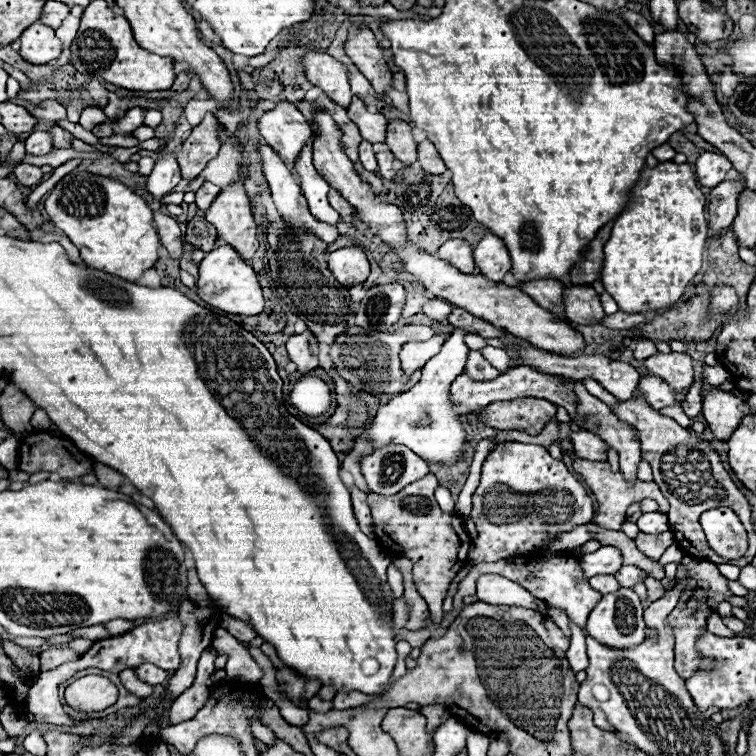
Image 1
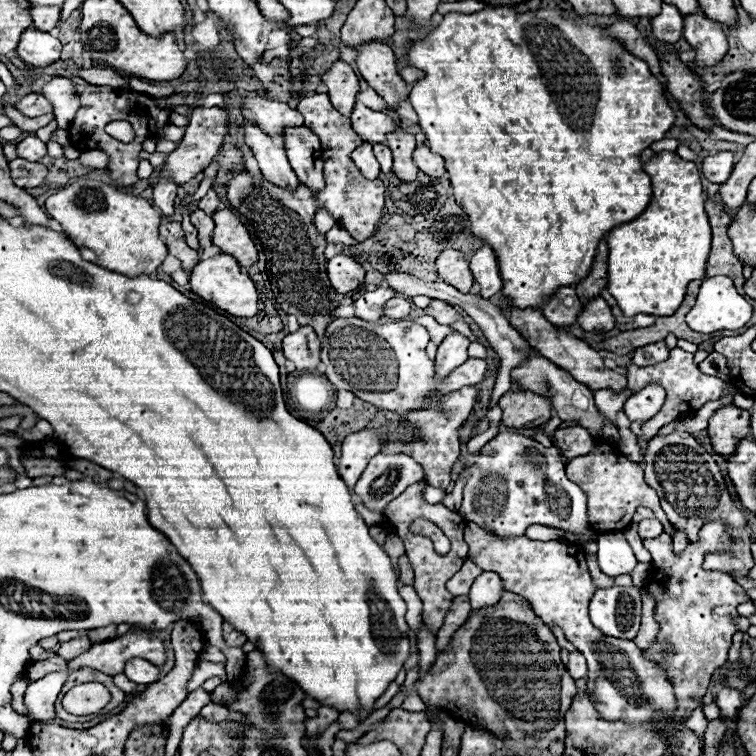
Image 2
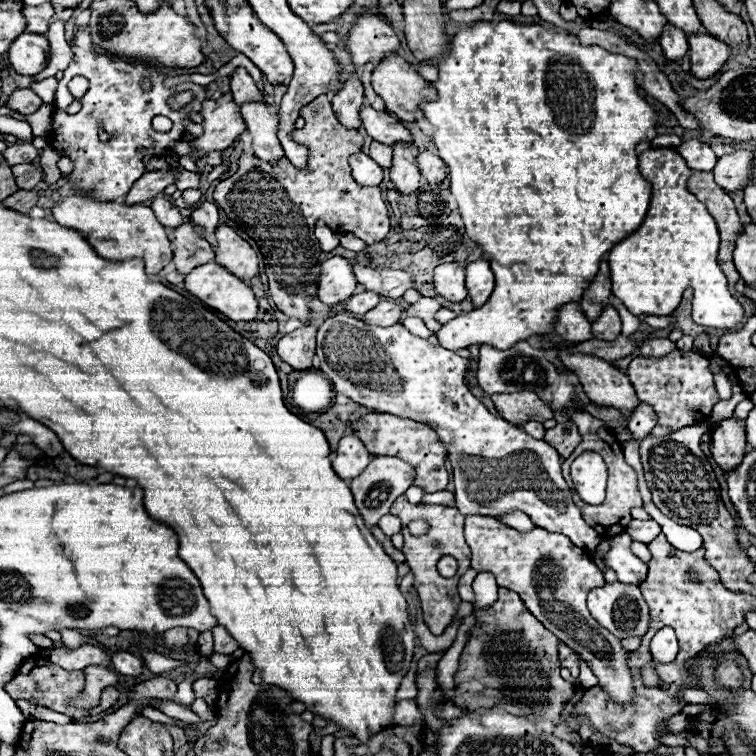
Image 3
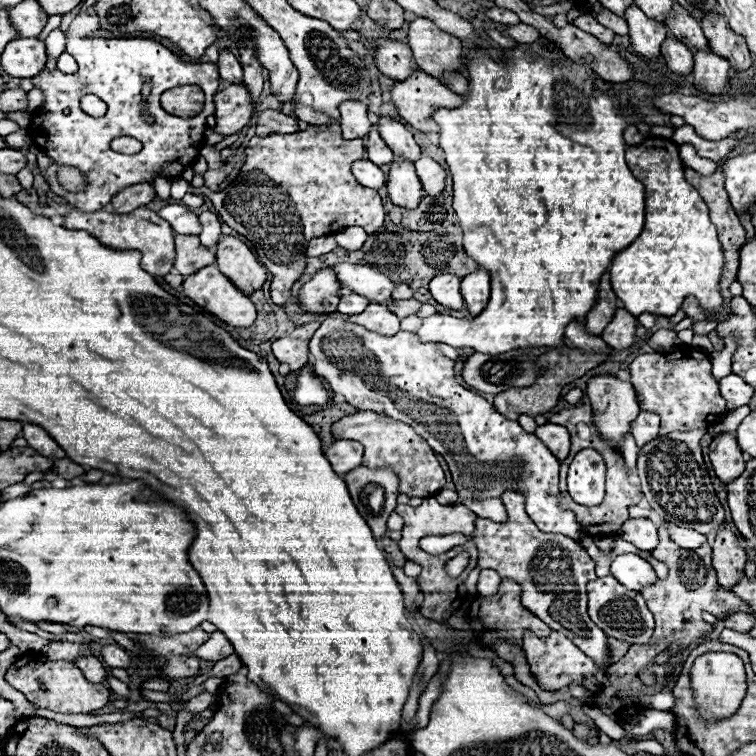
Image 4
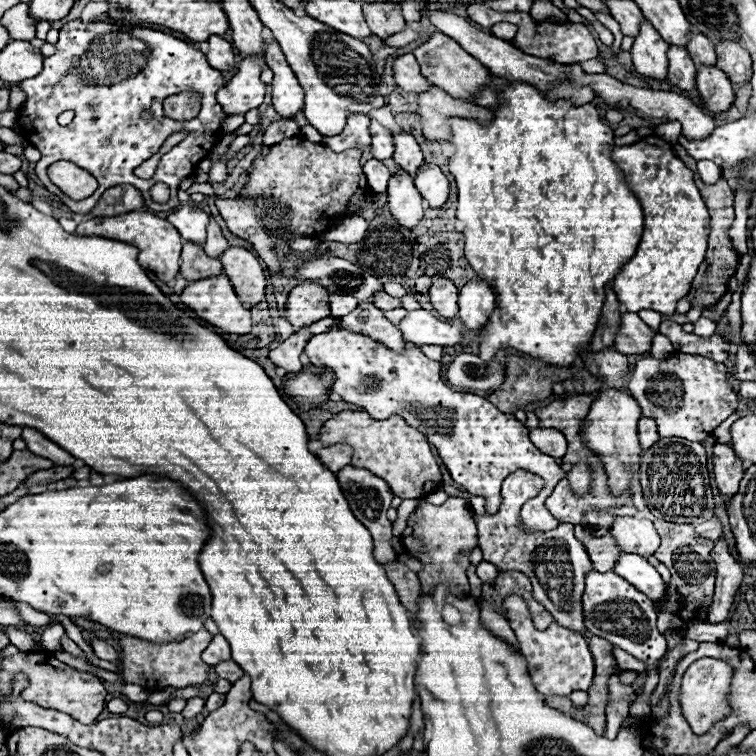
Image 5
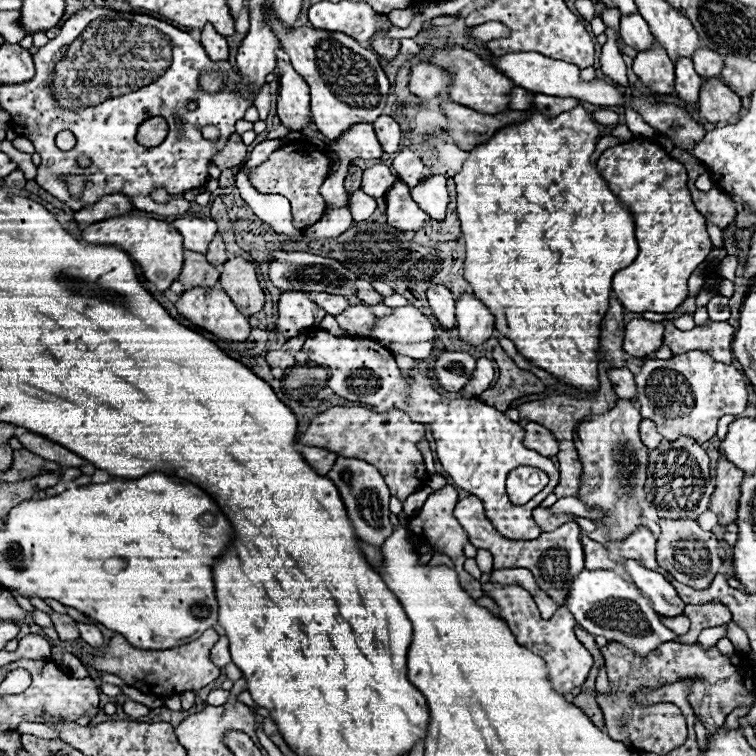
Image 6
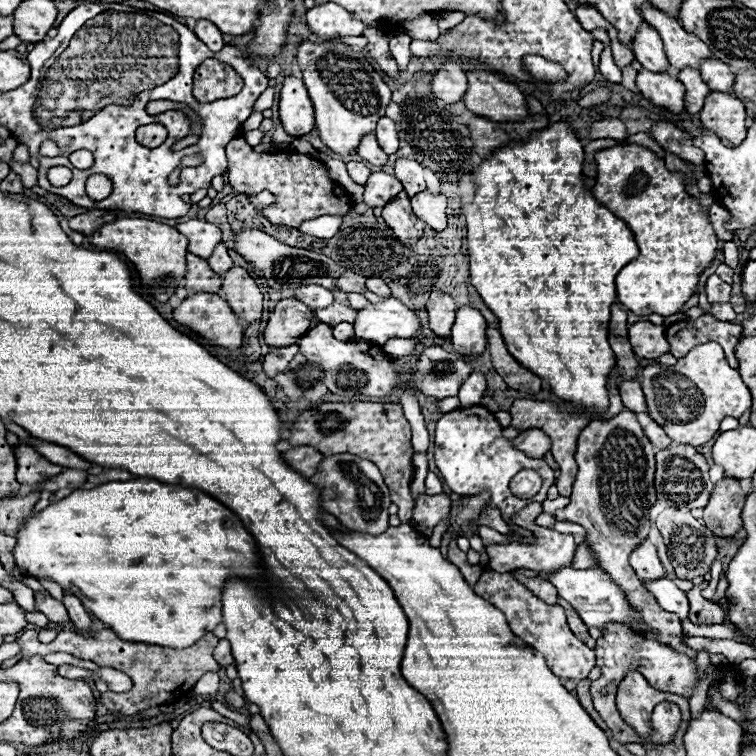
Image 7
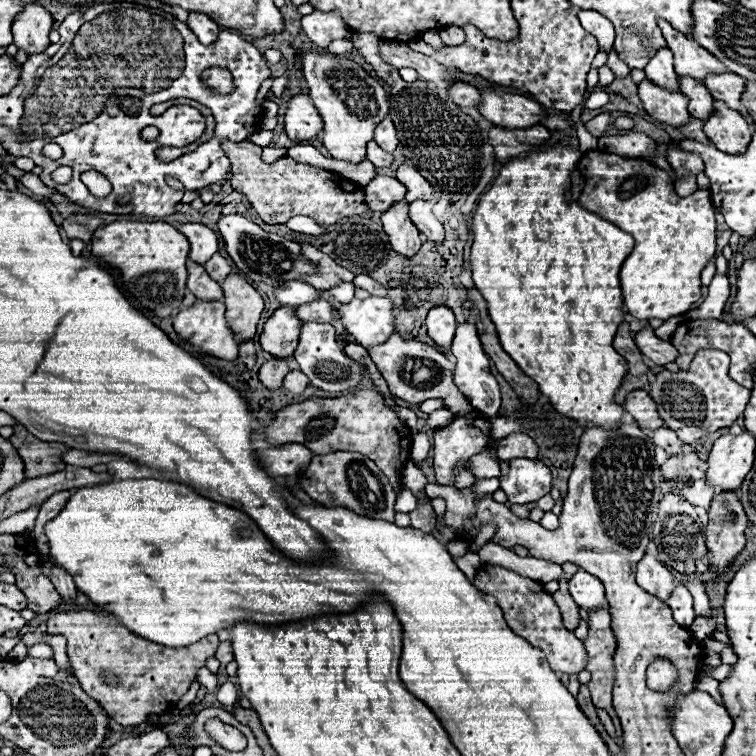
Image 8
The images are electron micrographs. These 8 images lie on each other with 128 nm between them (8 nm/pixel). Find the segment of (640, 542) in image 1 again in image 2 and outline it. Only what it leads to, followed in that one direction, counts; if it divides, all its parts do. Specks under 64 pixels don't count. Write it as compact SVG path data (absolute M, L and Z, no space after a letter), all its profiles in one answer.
M716 518L702 526L700 542L690 544L684 552L674 556L672 538L662 534L658 538L644 538L644 548L652 554L652 578L646 584L648 592L656 600L654 618L660 624L660 632L656 644L644 654L648 658L656 658L660 662L660 652L664 646L672 646L672 654L662 658L662 666L668 672L670 682L676 686L676 722L680 718L688 718L690 712L696 708L692 696L702 698L710 676L716 668L724 666L728 660L728 650L732 646L732 634L736 632L730 618L736 618L736 606L748 602L744 588L740 588L730 574L718 570L704 570L702 562L708 552L730 552L732 550L732 536L728 534L728 526L724 520Z

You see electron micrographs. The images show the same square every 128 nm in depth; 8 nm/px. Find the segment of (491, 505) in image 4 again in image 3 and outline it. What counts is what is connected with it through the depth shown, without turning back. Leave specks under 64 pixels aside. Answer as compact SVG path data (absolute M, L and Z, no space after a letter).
M522 512L506 514L506 516L502 518L502 522L508 524L508 526L512 526L512 528L516 528L516 530L520 530L520 532L530 532L530 530L534 530L532 520L530 520L526 514L522 514Z

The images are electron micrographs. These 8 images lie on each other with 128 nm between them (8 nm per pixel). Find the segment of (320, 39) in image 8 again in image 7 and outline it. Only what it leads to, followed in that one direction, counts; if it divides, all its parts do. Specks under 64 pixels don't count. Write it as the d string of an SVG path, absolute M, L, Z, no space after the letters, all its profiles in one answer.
M326 2L320 6L314 6L306 14L310 32L324 38L342 38L342 36L362 36L366 28L378 28L382 30L380 22L366 24L352 16L352 12L344 10L342 6L334 2Z

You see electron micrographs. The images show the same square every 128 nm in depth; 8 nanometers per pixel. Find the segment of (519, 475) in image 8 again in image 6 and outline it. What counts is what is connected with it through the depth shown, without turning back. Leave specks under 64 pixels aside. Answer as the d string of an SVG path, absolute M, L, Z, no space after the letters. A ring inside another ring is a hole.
M316 330L304 342L302 350L316 364L328 366L332 370L328 388L332 388L340 398L366 404L374 412L404 410L412 422L428 424L436 440L436 454L440 464L458 488L468 490L484 502L486 516L496 526L496 530L500 530L500 534L512 540L532 540L540 536L542 530L532 520L532 510L554 490L560 476L550 458L540 456L522 444L524 428L520 424L508 420L504 412L496 412L492 406L480 402L478 398L446 400L432 384L430 366L426 360L416 360L414 376L408 380L398 368L392 352L386 350L378 340L354 340L354 336L336 338L326 330ZM518 466L536 466L544 470L550 476L550 484L525 505L514 506L506 496L506 476Z

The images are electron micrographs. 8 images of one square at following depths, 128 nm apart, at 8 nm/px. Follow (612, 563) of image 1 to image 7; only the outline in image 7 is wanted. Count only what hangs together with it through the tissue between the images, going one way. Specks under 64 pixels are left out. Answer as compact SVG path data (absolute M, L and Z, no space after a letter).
M658 578L658 580L644 582L644 586L654 594L656 602L660 604L662 610L678 614L680 620L686 620L686 618L688 618L686 592L680 590L672 580L668 580L668 578Z

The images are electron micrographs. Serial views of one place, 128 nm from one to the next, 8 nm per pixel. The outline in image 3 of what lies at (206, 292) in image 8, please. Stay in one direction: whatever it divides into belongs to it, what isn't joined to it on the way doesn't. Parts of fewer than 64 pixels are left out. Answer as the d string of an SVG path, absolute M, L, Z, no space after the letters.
M188 222L178 228L168 228L166 232L174 244L174 264L180 274L190 274L196 266L214 260L212 246L206 240L198 238Z

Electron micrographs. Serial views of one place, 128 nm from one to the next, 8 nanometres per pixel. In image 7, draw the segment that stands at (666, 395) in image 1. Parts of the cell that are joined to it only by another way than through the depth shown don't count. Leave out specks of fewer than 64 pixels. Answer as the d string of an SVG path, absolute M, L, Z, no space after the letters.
M650 422L650 424L644 428L644 434L646 434L646 438L652 442L652 446L654 446L656 450L664 450L664 446L670 446L670 444L672 444L672 440L666 436L666 432L662 430L662 426L656 424L656 422Z

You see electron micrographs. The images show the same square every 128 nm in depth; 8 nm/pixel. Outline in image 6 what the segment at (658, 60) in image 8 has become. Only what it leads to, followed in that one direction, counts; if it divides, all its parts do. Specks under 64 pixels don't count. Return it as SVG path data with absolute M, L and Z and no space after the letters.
M626 14L620 18L620 36L624 38L626 44L636 48L638 52L648 48L648 42L652 42L652 34L648 30L648 24L644 18L636 14Z

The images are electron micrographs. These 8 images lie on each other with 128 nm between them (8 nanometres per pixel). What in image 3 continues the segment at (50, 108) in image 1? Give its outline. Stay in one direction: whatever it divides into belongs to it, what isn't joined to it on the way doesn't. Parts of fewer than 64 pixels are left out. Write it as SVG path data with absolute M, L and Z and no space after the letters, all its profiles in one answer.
M22 88L22 90L16 90L10 96L10 100L6 102L6 106L12 108L12 110L16 110L16 112L20 112L20 114L30 116L30 114L34 114L42 106L42 100L30 88Z

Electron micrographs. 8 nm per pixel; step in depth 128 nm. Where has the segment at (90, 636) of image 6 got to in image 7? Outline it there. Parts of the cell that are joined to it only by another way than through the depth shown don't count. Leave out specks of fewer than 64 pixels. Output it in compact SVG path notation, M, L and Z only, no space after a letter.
M66 592L66 594L64 594L64 606L66 606L68 614L70 614L70 620L72 620L74 628L76 628L78 632L82 632L82 634L88 634L90 628L92 628L92 620L90 620L88 612L84 610L84 606L80 604L80 600L78 600L78 598L72 598L72 596Z

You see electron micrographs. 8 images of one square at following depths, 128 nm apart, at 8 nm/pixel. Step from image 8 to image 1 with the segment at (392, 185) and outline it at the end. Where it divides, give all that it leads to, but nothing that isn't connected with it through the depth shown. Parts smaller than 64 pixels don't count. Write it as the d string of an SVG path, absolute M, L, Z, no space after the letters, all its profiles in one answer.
M362 140L360 142L360 148L358 148L358 154L360 154L360 162L366 170L370 172L376 172L376 158L374 158L374 152L372 152L372 144Z

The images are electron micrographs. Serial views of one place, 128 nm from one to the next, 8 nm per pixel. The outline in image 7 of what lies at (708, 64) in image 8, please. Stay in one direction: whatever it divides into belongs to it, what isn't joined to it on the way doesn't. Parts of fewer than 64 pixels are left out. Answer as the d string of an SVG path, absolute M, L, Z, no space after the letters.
M644 2L642 16L652 28L658 30L670 66L678 70L682 70L684 66L700 68L700 58L712 56L708 46L696 34L686 32L676 18L670 18L650 2Z

